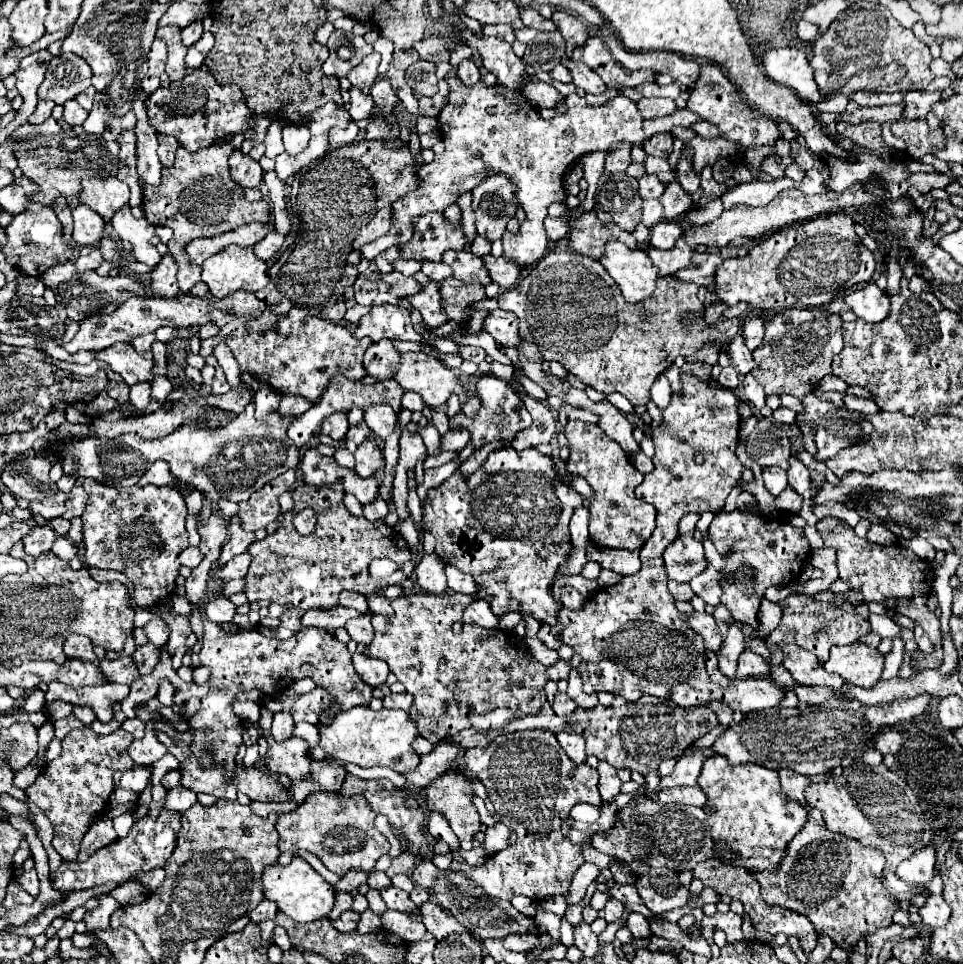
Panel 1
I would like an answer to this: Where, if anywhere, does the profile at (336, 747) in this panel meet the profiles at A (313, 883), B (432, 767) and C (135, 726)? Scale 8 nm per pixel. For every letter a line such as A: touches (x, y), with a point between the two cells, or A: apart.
A: apart
B: touches (414, 767)
C: apart

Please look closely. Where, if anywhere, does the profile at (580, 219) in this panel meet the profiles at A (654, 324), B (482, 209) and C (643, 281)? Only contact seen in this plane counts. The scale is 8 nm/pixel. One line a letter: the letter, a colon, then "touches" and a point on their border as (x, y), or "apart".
A: touches (578, 251)
B: apart
C: touches (619, 241)

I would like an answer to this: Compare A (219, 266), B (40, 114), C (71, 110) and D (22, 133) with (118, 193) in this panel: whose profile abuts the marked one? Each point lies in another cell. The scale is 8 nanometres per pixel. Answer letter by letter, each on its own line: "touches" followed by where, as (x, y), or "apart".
A: apart
B: apart
C: apart
D: touches (93, 176)

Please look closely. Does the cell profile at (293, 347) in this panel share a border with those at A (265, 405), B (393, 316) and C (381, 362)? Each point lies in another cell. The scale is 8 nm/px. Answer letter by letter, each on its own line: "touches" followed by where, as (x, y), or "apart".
A: touches (272, 387)
B: touches (362, 337)
C: touches (362, 359)

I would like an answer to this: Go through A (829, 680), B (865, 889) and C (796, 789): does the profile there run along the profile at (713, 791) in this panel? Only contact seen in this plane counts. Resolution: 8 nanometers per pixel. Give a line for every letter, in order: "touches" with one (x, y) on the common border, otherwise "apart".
A: apart
B: touches (785, 847)
C: touches (785, 792)

